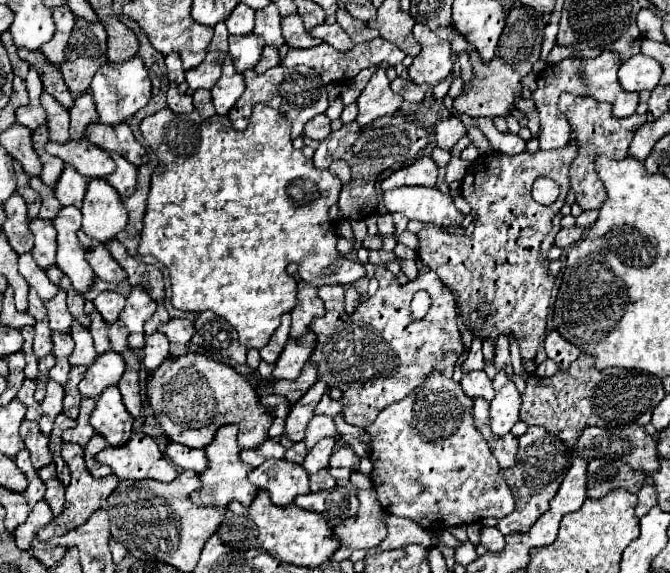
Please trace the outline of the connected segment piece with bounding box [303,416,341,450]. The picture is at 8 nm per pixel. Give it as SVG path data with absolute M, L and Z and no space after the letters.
M313 416L313 420L307 426L307 434L305 434L305 440L303 442L305 442L307 450L311 450L319 440L329 438L329 436L335 438L335 440L341 438L341 434L337 432L333 420L329 416Z

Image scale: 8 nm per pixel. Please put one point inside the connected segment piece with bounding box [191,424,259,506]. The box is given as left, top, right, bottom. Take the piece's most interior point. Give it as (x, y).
(225, 480)

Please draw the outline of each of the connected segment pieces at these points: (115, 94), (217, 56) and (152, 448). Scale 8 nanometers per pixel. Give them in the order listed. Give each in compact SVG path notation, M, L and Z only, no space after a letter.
M139 56L123 62L123 64L105 64L105 68L99 68L99 72L95 74L93 82L91 82L91 94L95 98L97 104L97 112L99 112L99 122L103 124L121 124L127 118L133 118L141 108L147 106L149 96L151 96L151 80L149 74L143 66L143 62L139 60Z
M219 22L215 26L215 36L211 40L211 46L207 50L205 60L197 68L185 72L187 82L193 90L197 90L197 88L209 90L221 78L221 64L223 64L223 58L227 54L227 38L229 38L227 26L225 26L225 22Z
M133 434L133 438L119 448L107 446L95 458L99 464L113 468L119 480L161 480L171 482L177 478L177 468L165 458L157 442L143 434Z

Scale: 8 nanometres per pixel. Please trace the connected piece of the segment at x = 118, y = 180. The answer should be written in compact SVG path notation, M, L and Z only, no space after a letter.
M115 160L117 168L111 176L107 176L107 182L123 196L131 196L137 188L137 166L129 164L127 160Z

